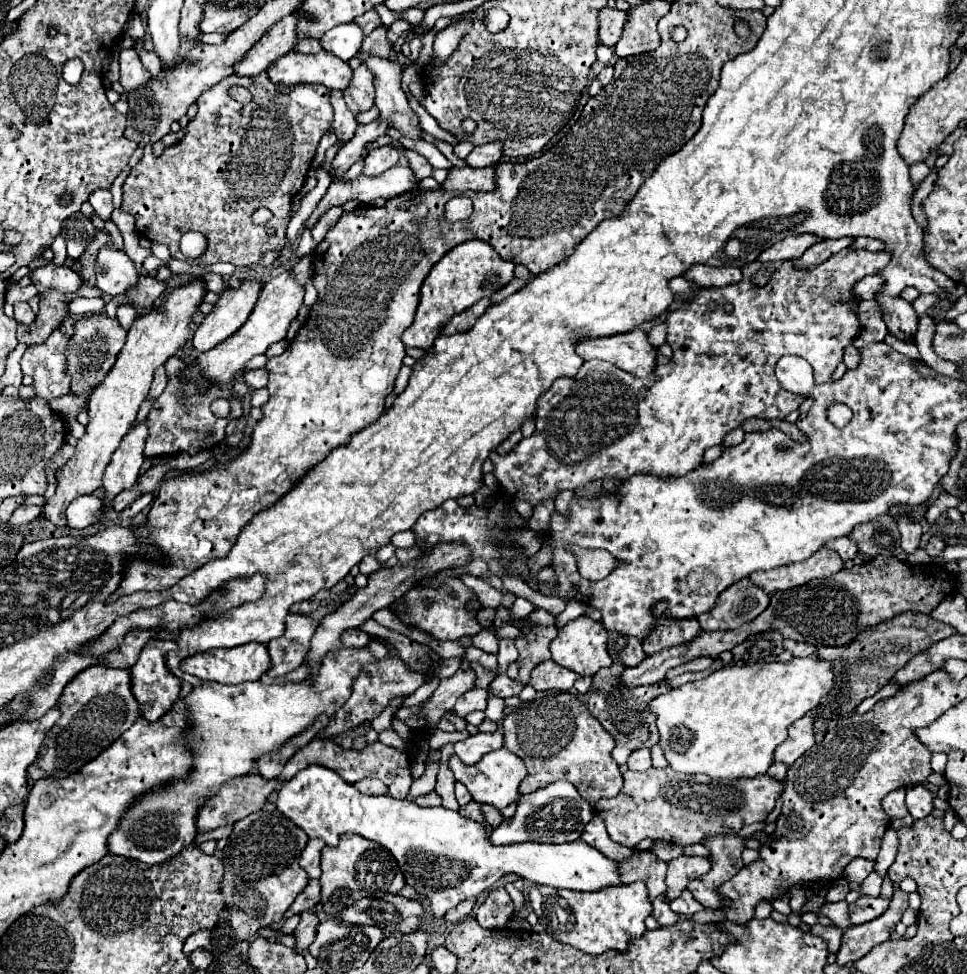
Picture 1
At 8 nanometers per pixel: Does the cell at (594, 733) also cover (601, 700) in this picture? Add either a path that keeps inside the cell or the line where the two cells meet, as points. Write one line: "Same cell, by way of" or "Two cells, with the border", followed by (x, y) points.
Two cells, with the border (578, 695), (581, 703), (585, 704), (591, 715), (598, 719), (599, 723), (615, 739), (615, 748), (613, 749), (612, 756), (620, 766)

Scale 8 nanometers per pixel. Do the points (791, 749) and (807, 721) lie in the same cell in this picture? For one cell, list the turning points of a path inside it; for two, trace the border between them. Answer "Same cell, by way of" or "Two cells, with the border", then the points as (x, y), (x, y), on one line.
Same cell, by way of (799, 736)

